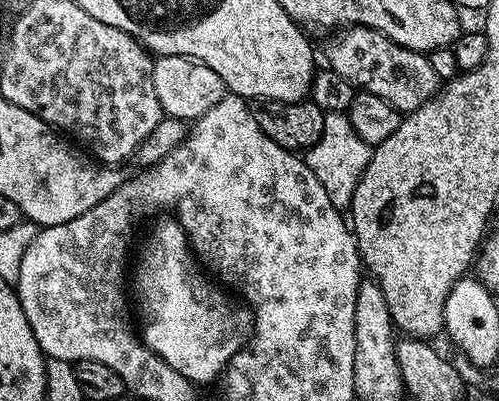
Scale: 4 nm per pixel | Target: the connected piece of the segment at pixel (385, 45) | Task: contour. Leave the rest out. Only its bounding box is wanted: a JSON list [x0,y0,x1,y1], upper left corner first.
[327,26,441,112]

